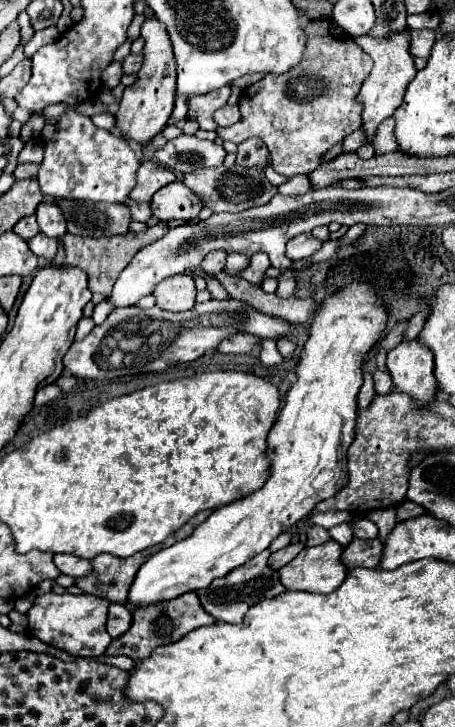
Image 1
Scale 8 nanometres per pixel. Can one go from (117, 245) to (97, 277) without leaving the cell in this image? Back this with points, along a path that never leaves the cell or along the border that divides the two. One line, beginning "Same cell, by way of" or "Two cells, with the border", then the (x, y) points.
Same cell, by way of (98, 256)

